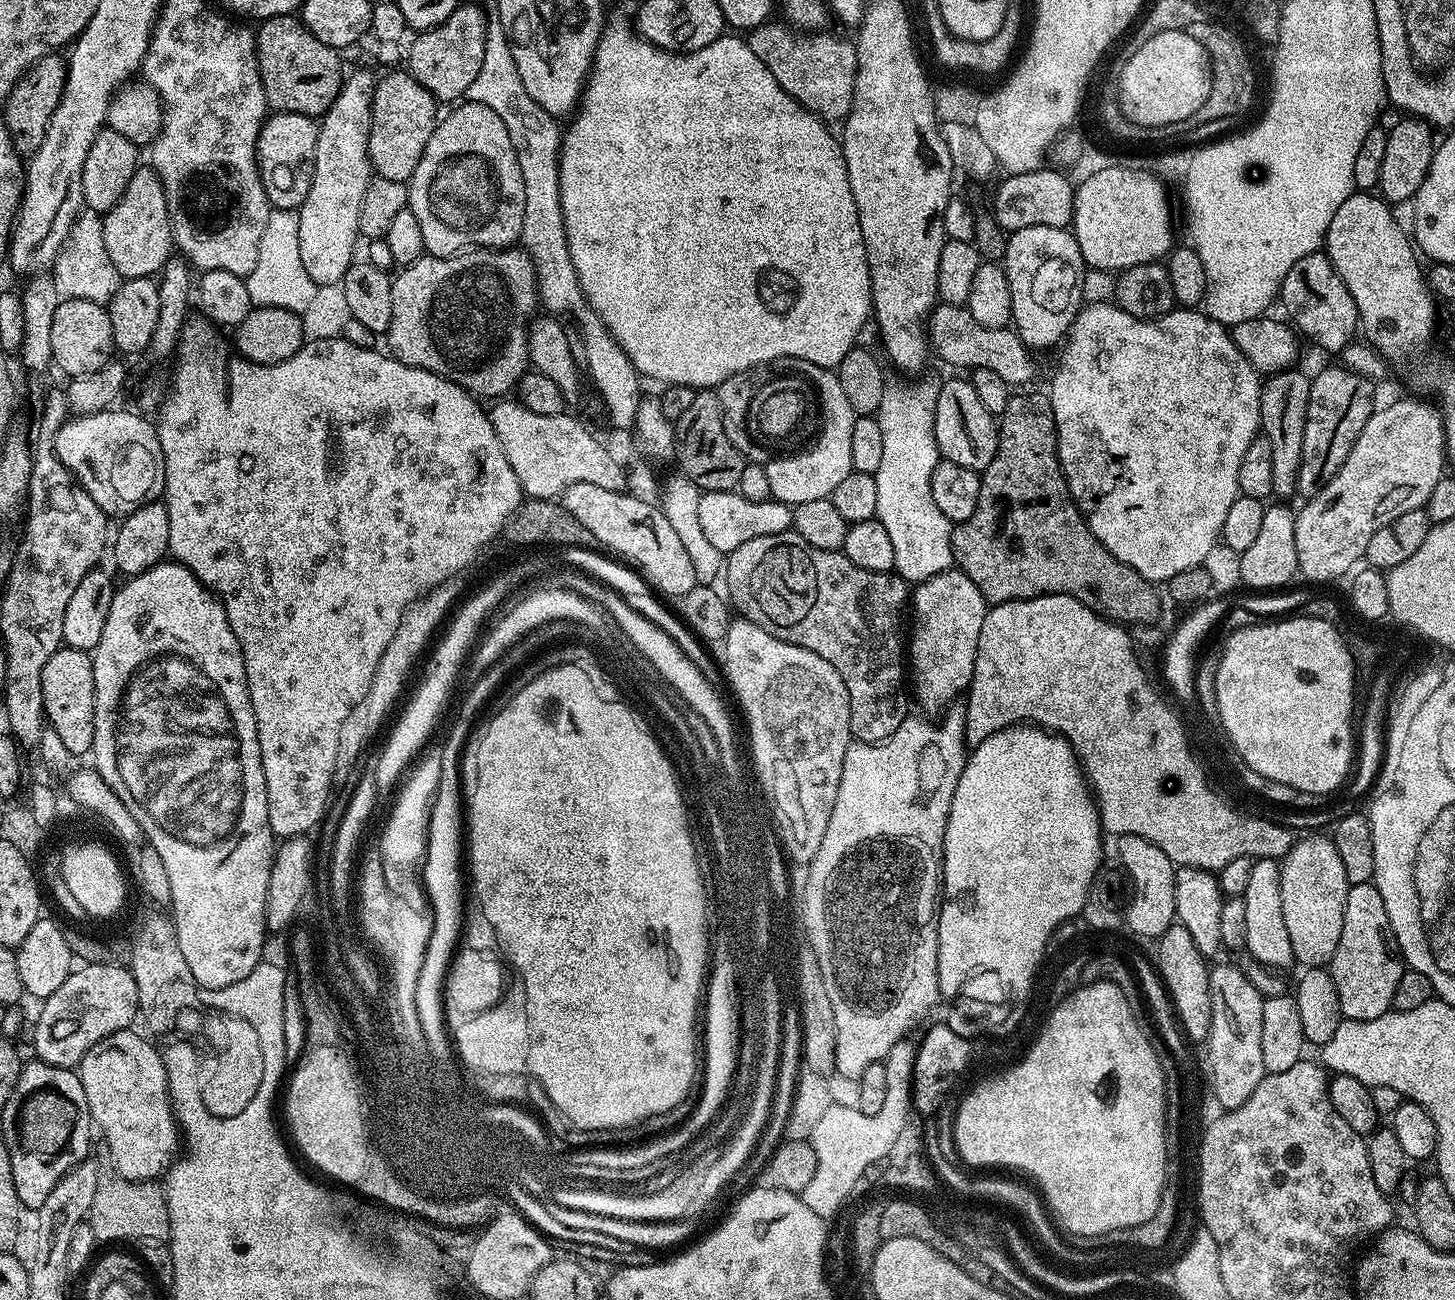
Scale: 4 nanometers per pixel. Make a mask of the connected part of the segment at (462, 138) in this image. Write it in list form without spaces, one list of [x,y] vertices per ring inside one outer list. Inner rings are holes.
[[[460,102],[448,117],[441,119],[436,125],[434,134],[430,134],[430,142],[426,142],[426,150],[422,150],[422,159],[414,166],[414,174],[406,181],[408,185],[407,208],[418,218],[418,226],[422,229],[424,251],[429,256],[455,256],[458,252],[474,248],[511,248],[520,239],[522,230],[522,214],[526,210],[526,186],[522,182],[522,170],[518,166],[518,158],[514,154],[514,145],[510,142],[510,134],[506,134],[506,126],[502,118],[490,110],[490,106],[482,106],[471,102]]]

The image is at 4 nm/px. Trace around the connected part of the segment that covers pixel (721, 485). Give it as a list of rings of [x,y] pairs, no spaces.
[[[700,390],[695,393],[693,401],[679,420],[675,421],[675,463],[680,463],[679,471],[696,485],[700,492],[731,492],[739,489],[742,470],[745,466],[743,454],[734,450],[730,438],[726,438],[726,430],[722,430],[722,410],[718,406],[715,391]]]

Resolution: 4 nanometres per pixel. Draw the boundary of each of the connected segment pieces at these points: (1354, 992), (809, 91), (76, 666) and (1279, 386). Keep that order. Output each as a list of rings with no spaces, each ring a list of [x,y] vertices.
[[[1375,883],[1349,887],[1346,914],[1342,918],[1342,938],[1338,938],[1338,950],[1334,950],[1330,971],[1338,990],[1338,1006],[1343,1019],[1378,1018],[1392,1008],[1394,990],[1406,965],[1390,926],[1390,914],[1386,914],[1386,902],[1382,902],[1382,894],[1378,894]]]
[[[771,20],[756,28],[749,29],[745,40],[762,64],[770,70],[775,80],[791,97],[799,102],[808,112],[814,113],[825,122],[843,122],[848,119],[854,102],[856,85],[856,46],[851,39],[843,40],[840,36],[820,36],[824,34],[803,34],[785,23],[776,24]]]
[[[61,646],[42,669],[42,702],[47,727],[58,734],[74,758],[87,757],[94,742],[94,666],[91,655],[77,648]]]
[[[1293,366],[1284,372],[1271,373],[1263,381],[1260,389],[1260,426],[1262,435],[1270,442],[1272,469],[1274,470],[1272,496],[1276,498],[1295,497],[1297,495],[1298,470],[1302,466],[1302,438],[1306,438],[1306,414],[1310,406],[1312,376],[1309,373],[1299,372],[1298,369],[1299,367]]]

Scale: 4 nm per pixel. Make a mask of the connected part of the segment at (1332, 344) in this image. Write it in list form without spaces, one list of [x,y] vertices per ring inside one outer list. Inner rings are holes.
[[[1323,251],[1306,254],[1306,258],[1290,266],[1278,300],[1281,305],[1284,303],[1289,316],[1287,319],[1294,325],[1295,331],[1301,337],[1309,336],[1318,347],[1328,352],[1343,353],[1357,339],[1360,316],[1356,313],[1356,303],[1346,282],[1342,282],[1338,270],[1334,270],[1330,258]]]

